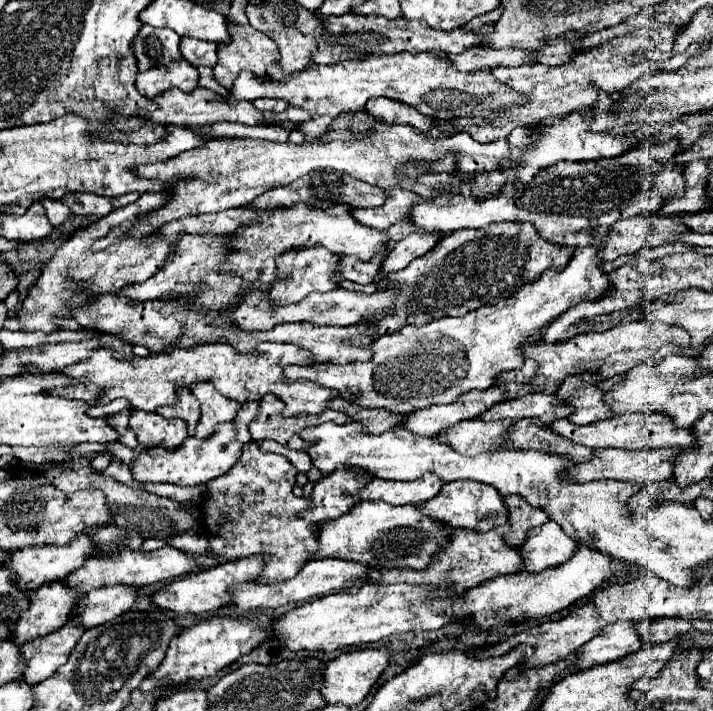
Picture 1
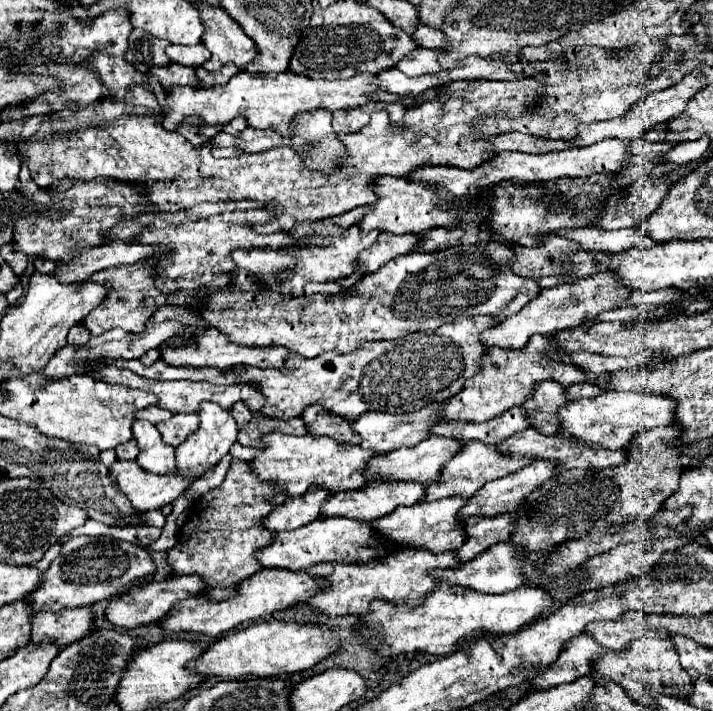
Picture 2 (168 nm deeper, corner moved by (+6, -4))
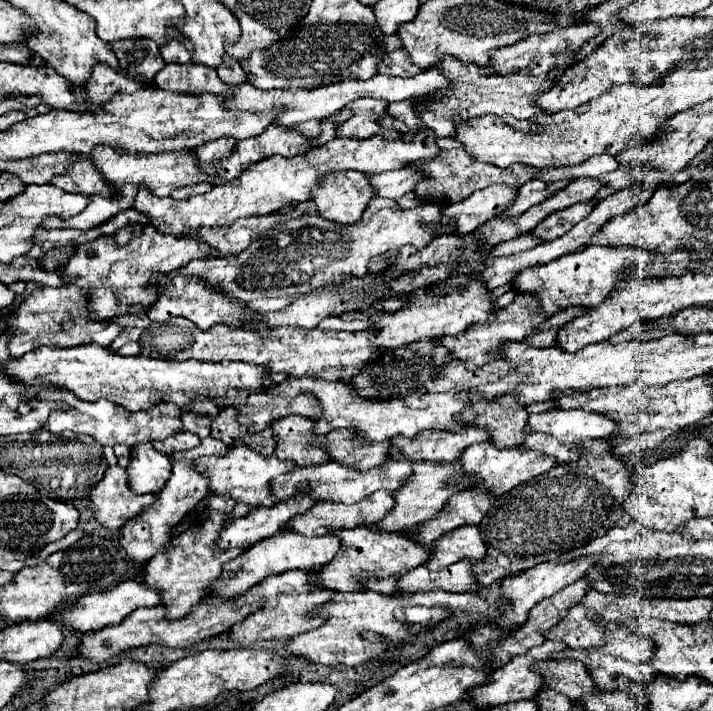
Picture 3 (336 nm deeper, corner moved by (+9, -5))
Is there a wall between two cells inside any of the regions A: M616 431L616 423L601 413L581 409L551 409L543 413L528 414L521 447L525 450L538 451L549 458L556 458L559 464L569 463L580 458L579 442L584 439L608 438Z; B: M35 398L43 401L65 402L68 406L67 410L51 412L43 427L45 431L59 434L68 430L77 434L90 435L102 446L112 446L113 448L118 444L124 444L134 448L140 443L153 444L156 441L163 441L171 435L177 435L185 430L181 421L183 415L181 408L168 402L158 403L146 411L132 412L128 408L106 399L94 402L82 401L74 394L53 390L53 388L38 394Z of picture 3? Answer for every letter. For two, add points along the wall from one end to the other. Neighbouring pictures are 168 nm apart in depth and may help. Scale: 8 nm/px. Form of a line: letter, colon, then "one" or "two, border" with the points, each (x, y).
A: one
B: one

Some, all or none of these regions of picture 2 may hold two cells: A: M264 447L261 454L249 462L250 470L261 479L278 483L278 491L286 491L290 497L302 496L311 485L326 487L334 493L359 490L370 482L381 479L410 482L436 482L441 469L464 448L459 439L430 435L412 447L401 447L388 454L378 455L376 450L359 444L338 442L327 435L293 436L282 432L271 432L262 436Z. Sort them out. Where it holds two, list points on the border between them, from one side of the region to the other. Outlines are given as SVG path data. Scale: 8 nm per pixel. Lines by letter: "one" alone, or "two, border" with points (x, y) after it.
A: two, border (377, 455), (369, 462), (365, 471), (370, 481)

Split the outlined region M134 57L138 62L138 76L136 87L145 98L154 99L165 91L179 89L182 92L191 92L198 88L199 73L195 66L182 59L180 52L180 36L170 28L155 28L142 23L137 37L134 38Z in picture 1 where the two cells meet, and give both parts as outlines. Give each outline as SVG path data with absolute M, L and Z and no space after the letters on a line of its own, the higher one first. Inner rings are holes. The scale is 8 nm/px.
M142 23L134 38L133 49L141 72L182 59L180 36L170 28L155 28Z
M181 59L170 62L169 65L156 66L145 72L138 72L136 87L142 96L154 99L172 89L191 92L198 88L198 81L197 67Z

